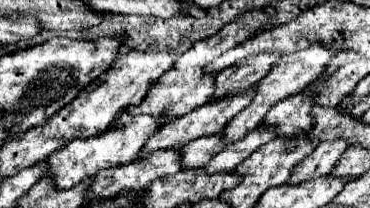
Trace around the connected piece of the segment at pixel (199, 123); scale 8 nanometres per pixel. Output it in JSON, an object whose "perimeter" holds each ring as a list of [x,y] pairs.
{"perimeter":[[[249,87],[247,91],[241,91],[239,95],[231,95],[231,99],[219,99],[219,103],[205,103],[203,107],[197,107],[195,111],[187,113],[187,115],[181,115],[179,119],[171,119],[169,123],[165,123],[149,141],[147,145],[143,147],[143,151],[139,153],[139,157],[145,157],[149,155],[151,151],[157,151],[157,149],[169,149],[169,147],[181,147],[181,145],[187,145],[189,141],[197,139],[197,137],[203,137],[203,135],[211,135],[211,133],[217,133],[221,131],[243,107],[247,107],[247,103],[251,103],[251,95],[255,95],[255,87]]]}

